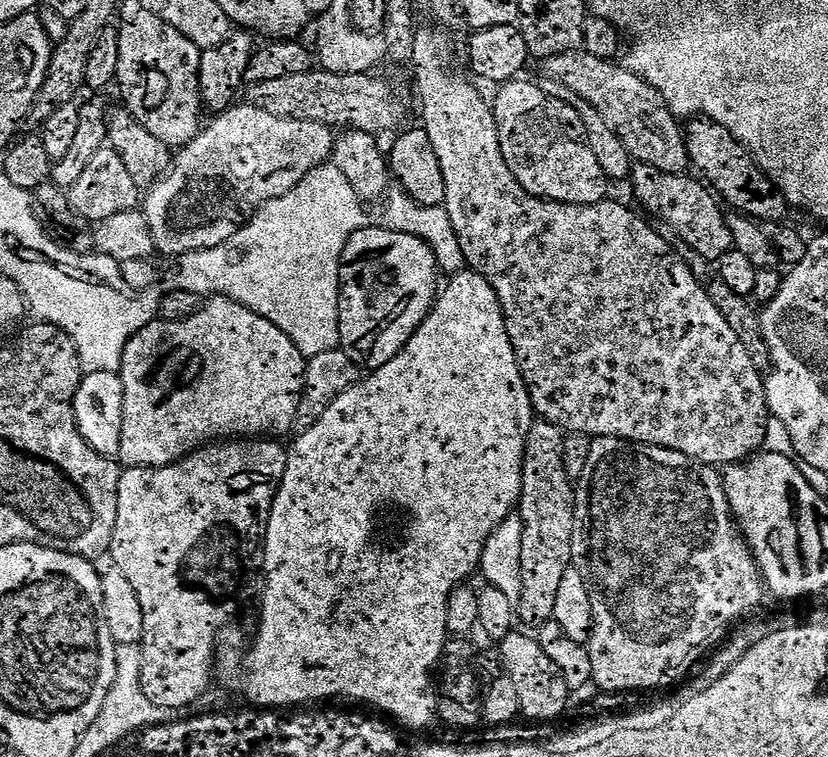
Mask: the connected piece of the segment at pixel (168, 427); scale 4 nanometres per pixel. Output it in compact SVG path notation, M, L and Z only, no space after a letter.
M215 295L205 299L201 304L204 305L185 320L164 320L165 318L153 320L151 324L138 330L138 334L134 334L134 338L130 338L126 346L118 373L124 387L124 421L118 460L124 468L161 468L167 464L176 464L213 442L224 442L229 438L284 438L280 436L286 435L290 430L293 431L296 415L300 409L300 399L304 397L304 375L308 370L308 360L296 343L278 326L274 326L274 322L234 302L229 296Z

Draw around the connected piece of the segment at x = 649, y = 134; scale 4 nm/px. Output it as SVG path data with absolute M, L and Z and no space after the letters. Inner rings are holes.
M581 50L545 56L542 64L550 79L561 80L573 92L573 97L581 96L620 135L633 161L658 166L658 170L675 176L689 171L688 141L681 121L672 116L670 109L660 104L654 86L638 78L638 74L631 72L623 63Z

